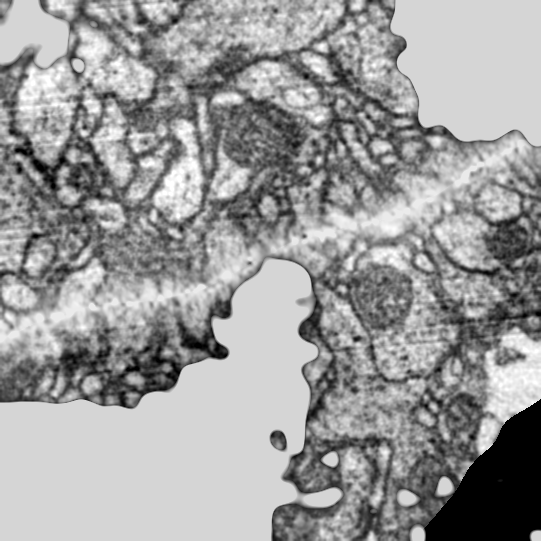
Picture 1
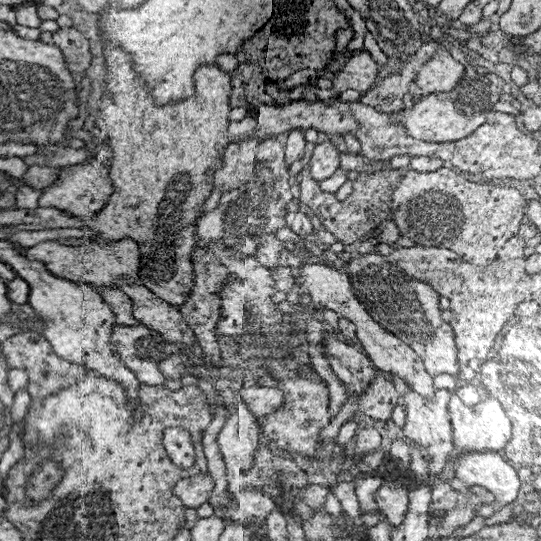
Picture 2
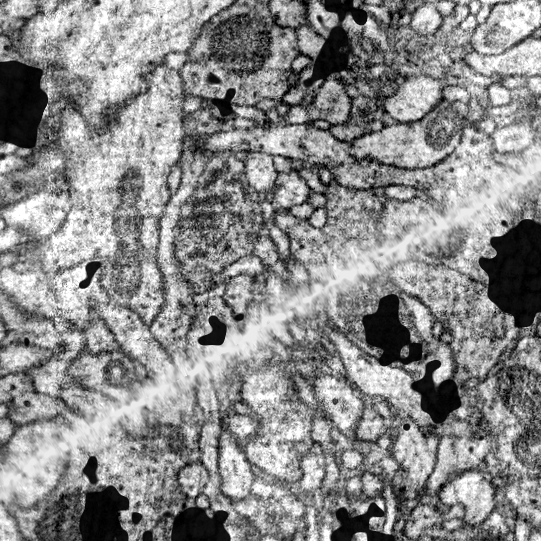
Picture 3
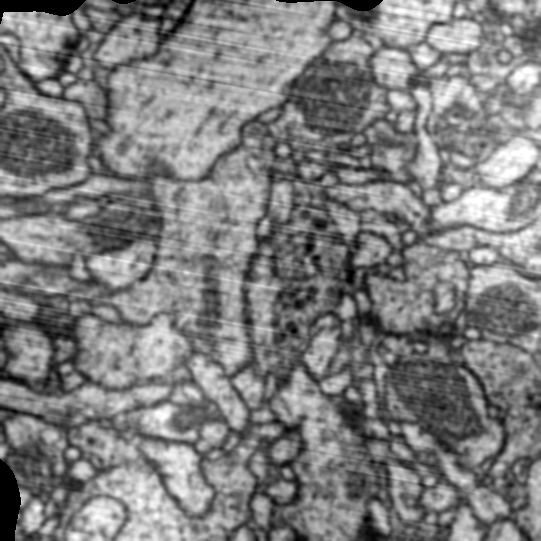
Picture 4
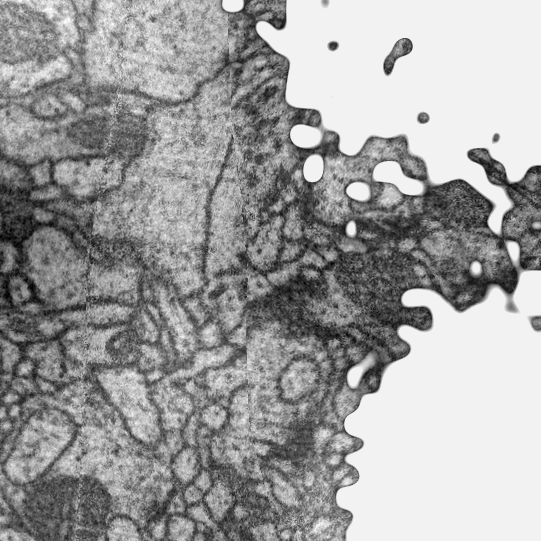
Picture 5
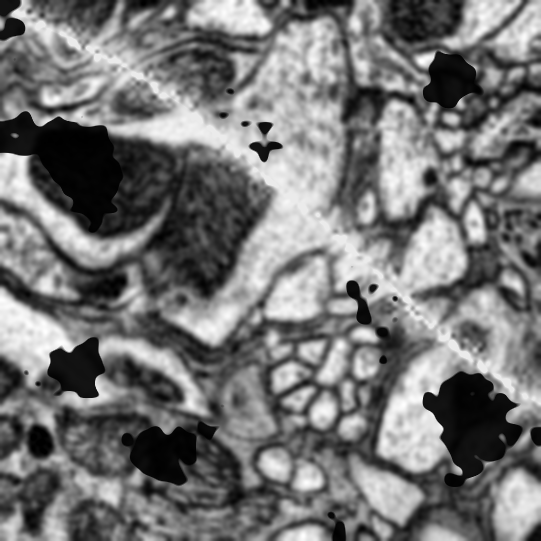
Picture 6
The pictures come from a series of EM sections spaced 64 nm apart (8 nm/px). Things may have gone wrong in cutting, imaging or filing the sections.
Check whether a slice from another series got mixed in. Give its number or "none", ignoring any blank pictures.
6

